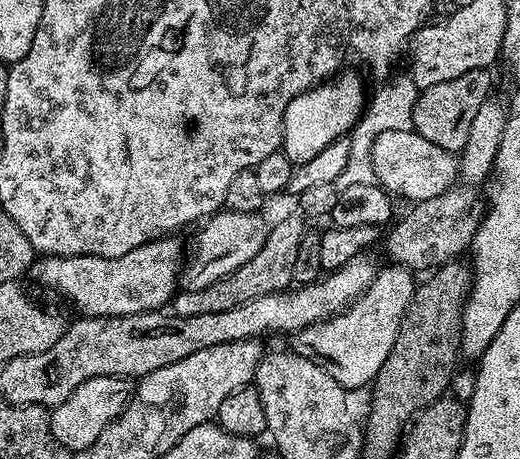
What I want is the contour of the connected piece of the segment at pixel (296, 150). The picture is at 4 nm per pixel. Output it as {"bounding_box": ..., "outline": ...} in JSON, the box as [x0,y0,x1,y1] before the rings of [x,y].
{"bounding_box":[281,70,368,166],"outline":[[[355,70],[340,71],[334,78],[297,94],[283,115],[281,150],[296,166],[309,162],[309,158],[317,158],[317,154],[321,154],[329,142],[342,140],[350,133],[362,116],[368,99],[368,89],[363,89],[363,80]]]}

